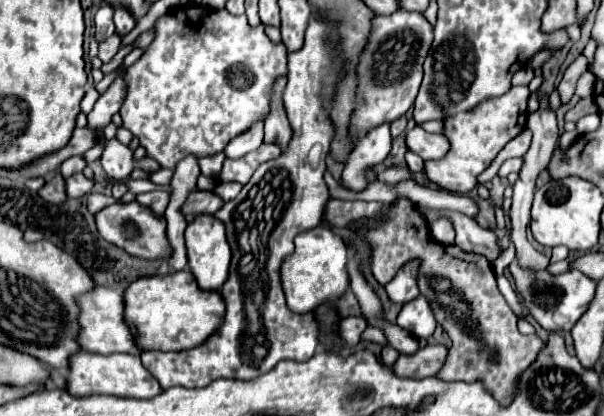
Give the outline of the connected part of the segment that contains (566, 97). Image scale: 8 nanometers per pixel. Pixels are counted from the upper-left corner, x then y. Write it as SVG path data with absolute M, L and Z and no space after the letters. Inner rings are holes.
M580 55L580 57L566 69L566 73L564 73L564 77L562 77L560 85L558 85L558 93L560 93L562 105L566 105L566 103L570 101L570 97L574 95L576 81L578 81L578 77L586 71L586 67L588 67L588 61L586 61L584 55Z

